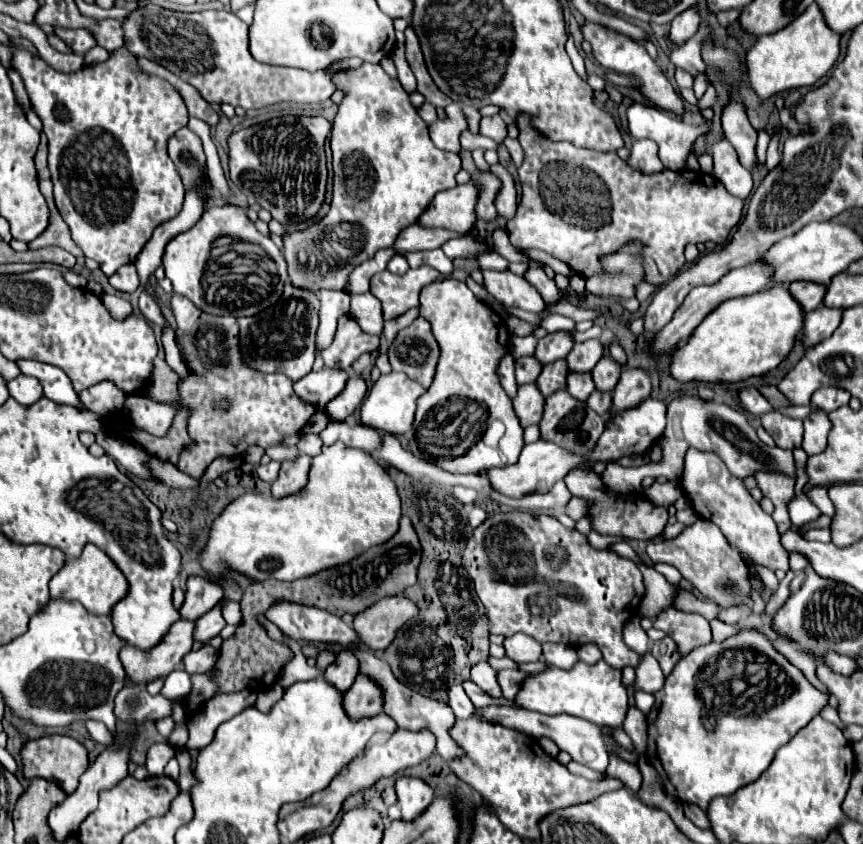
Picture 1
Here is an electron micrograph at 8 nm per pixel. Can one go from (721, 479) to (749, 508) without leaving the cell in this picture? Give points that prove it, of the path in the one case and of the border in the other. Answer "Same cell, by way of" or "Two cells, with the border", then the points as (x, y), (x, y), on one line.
Same cell, by way of (729, 489), (746, 500)

